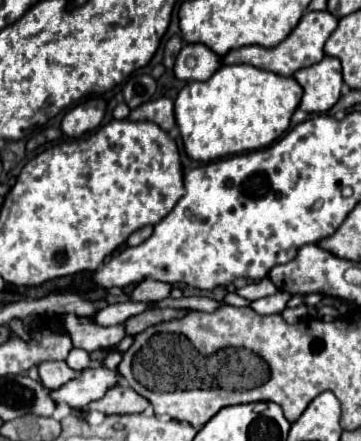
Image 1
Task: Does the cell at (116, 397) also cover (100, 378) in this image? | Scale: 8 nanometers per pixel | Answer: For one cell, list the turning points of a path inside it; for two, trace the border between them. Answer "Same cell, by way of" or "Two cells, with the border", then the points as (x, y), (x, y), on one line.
Two cells, with the border (87, 407), (89, 402), (99, 400), (99, 398), (102, 398), (107, 393), (109, 388), (118, 384)

